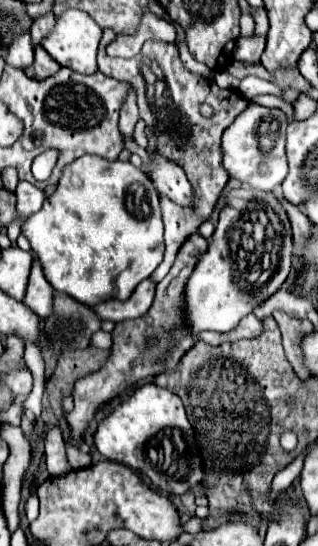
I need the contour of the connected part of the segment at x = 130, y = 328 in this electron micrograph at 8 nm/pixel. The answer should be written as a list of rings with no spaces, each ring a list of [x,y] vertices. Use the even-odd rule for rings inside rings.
[[[192,234],[180,248],[174,266],[170,268],[170,272],[166,274],[166,278],[162,282],[158,282],[156,286],[156,296],[152,302],[152,308],[134,320],[126,320],[126,322],[118,322],[114,332],[112,332],[112,354],[108,358],[108,362],[94,374],[82,378],[76,382],[74,388],[74,410],[70,414],[66,414],[66,422],[70,428],[70,438],[72,440],[80,440],[86,432],[86,428],[90,426],[96,410],[110,402],[112,398],[120,396],[128,386],[134,386],[136,382],[144,380],[146,376],[158,376],[166,370],[172,370],[180,358],[186,354],[186,350],[190,350],[198,340],[204,340],[206,344],[212,346],[220,346],[222,342],[238,342],[244,338],[254,338],[262,334],[262,320],[258,320],[254,314],[246,316],[242,320],[242,324],[236,326],[236,330],[230,330],[226,334],[218,334],[218,332],[202,332],[198,334],[198,338],[192,338],[186,334],[184,328],[184,286],[188,276],[192,274],[198,256],[208,248],[208,242],[200,236],[200,234]],[[156,336],[156,344],[148,346],[148,338]]]

